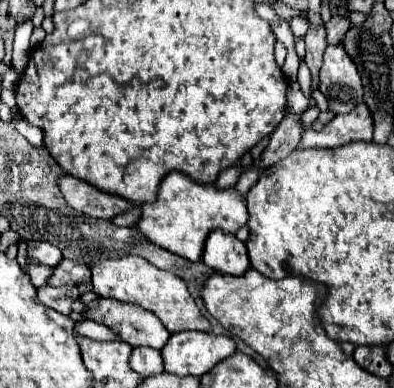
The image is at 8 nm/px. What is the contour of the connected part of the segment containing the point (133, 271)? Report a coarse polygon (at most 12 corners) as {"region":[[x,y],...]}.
{"region":[[138,255],[90,265],[98,297],[210,331],[184,279]]}

